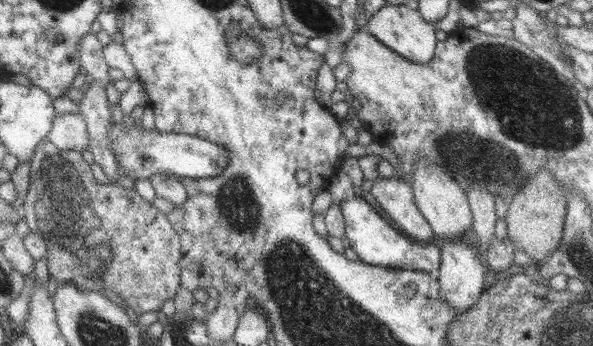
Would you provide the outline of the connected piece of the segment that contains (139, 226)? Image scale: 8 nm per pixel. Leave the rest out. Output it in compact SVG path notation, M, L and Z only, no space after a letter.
M43 139L35 147L34 153L30 158L30 174L26 192L23 195L21 203L21 215L24 219L29 231L35 233L36 236L42 237L46 243L46 266L48 267L48 275L51 276L57 286L59 284L73 284L80 291L95 291L103 294L110 299L111 302L117 303L130 316L141 315L147 312L153 312L160 309L160 305L165 300L173 300L179 288L179 258L180 241L179 236L167 221L166 215L156 211L153 204L140 198L134 188L124 189L123 186L115 184L99 184L91 175L90 166L82 159L80 153L71 152L63 154L62 151L56 149L49 141Z

